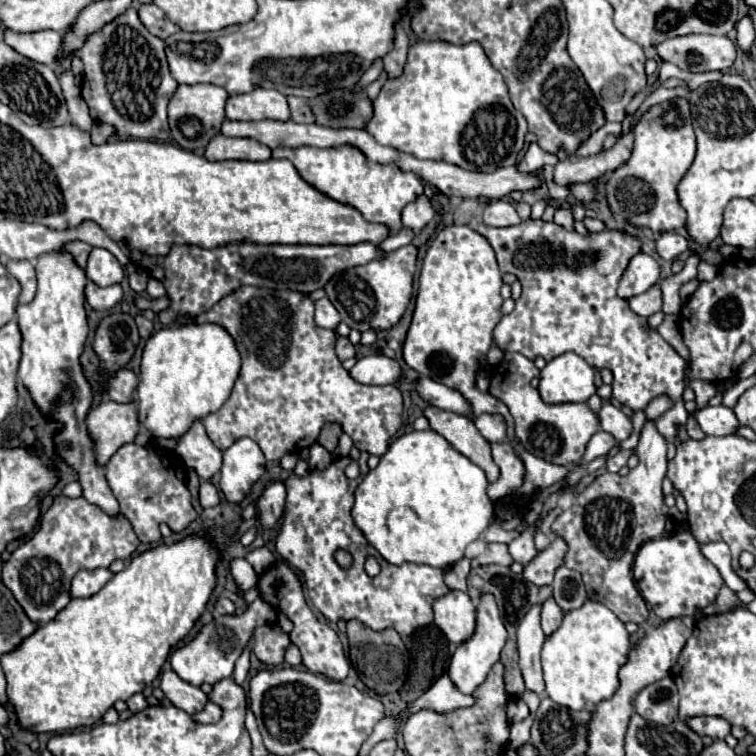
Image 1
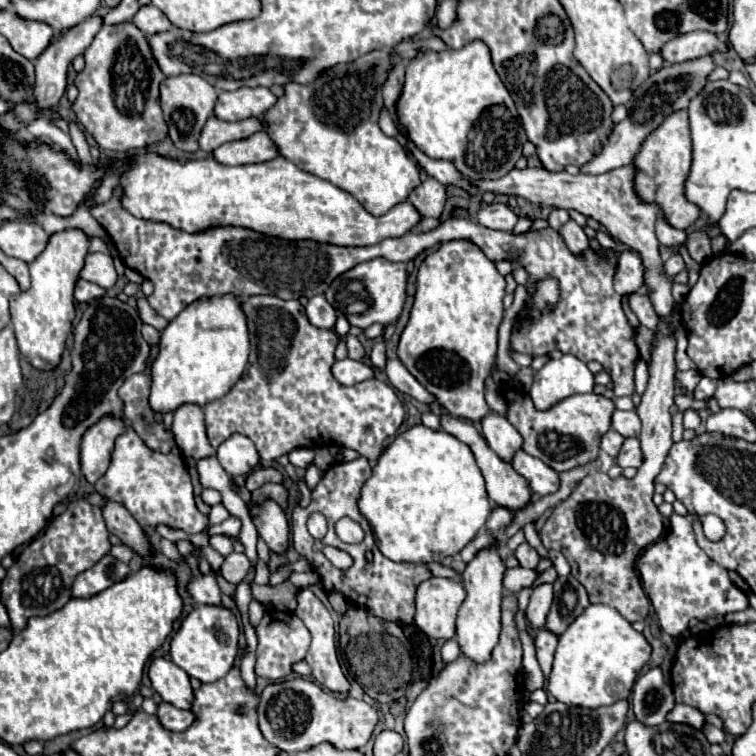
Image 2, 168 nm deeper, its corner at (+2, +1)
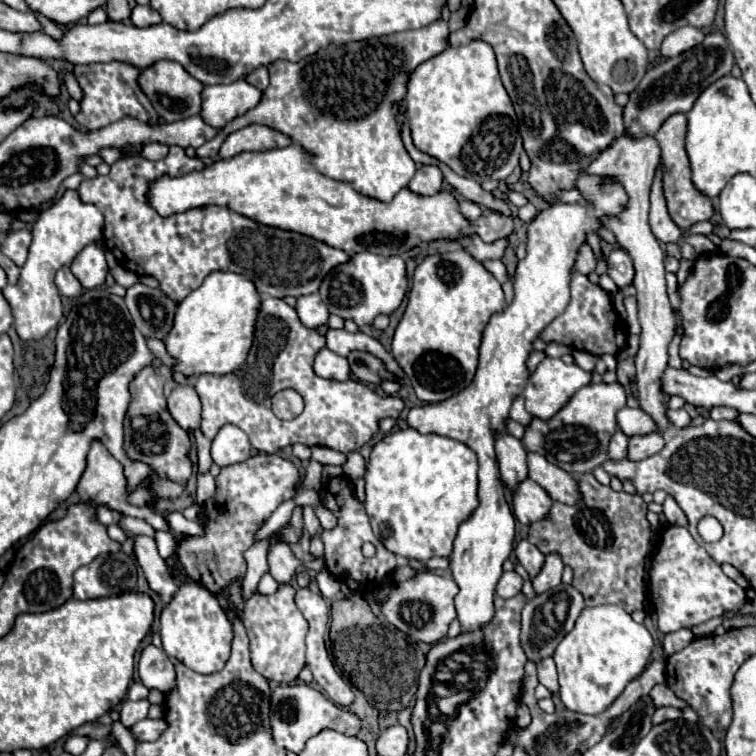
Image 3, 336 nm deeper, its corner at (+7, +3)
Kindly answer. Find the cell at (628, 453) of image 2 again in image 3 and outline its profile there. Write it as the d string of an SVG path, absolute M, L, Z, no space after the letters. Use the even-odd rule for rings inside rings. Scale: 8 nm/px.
M651 432L651 434L643 434L643 436L633 436L629 438L629 452L627 452L627 460L645 460L647 456L657 454L661 448L665 446L665 440L659 432Z

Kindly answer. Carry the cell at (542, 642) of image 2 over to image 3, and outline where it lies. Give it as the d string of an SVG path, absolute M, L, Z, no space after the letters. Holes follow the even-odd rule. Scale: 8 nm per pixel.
M547 656L547 660L539 660L537 672L539 672L539 682L541 682L543 686L547 686L547 688L555 694L557 688L559 688L559 684L557 684L557 670L555 670L553 658Z

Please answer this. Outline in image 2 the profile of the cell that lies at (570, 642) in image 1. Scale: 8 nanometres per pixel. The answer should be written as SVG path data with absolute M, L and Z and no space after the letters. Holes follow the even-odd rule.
M590 604L572 626L560 636L558 648L556 648L556 658L554 658L554 668L552 674L548 676L548 692L558 700L574 708L600 708L600 706L610 706L622 698L628 698L632 692L632 686L636 682L636 676L640 674L642 666L648 662L652 654L650 642L644 638L642 632L636 632L634 626L612 606L606 604Z

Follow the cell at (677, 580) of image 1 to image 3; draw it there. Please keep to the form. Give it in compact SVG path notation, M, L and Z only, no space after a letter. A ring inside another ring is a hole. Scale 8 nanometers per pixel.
M669 526L665 530L651 560L649 590L663 634L679 628L693 628L695 624L719 618L725 612L739 612L747 602L745 590L721 572L721 566L693 540L685 526Z

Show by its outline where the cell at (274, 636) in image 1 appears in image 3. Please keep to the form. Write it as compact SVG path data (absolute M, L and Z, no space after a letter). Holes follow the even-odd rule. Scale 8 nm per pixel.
M241 578L233 580L217 598L225 598L237 612L247 628L247 636L251 640L251 662L253 668L265 676L267 680L275 682L291 682L297 678L299 670L305 666L305 634L307 634L307 620L299 612L293 602L295 590L289 584L281 584L279 590L271 596L255 594L249 600L243 600L241 594Z

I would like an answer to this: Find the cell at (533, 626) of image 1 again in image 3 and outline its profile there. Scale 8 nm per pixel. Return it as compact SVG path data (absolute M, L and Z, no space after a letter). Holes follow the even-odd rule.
M549 554L545 558L541 572L531 580L535 594L543 594L549 588L555 588L555 584L561 584L561 572L563 572L561 558L557 554Z

